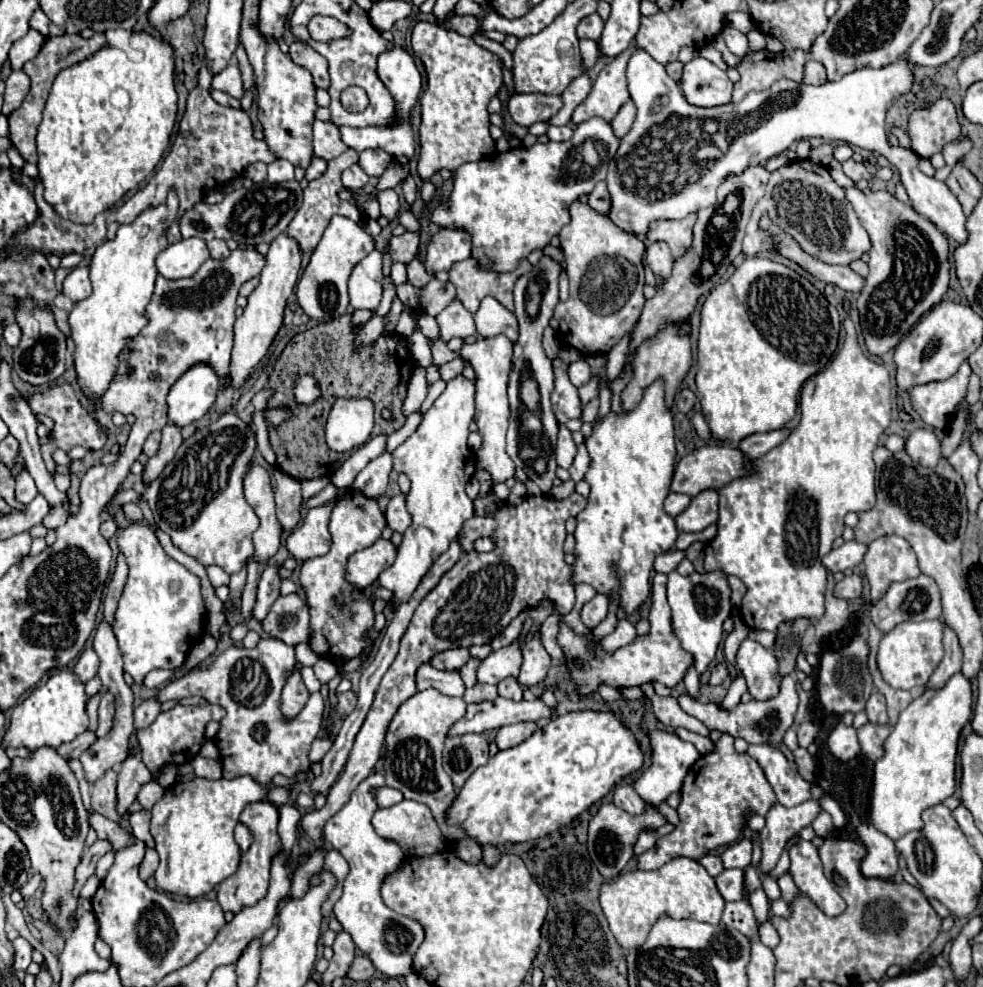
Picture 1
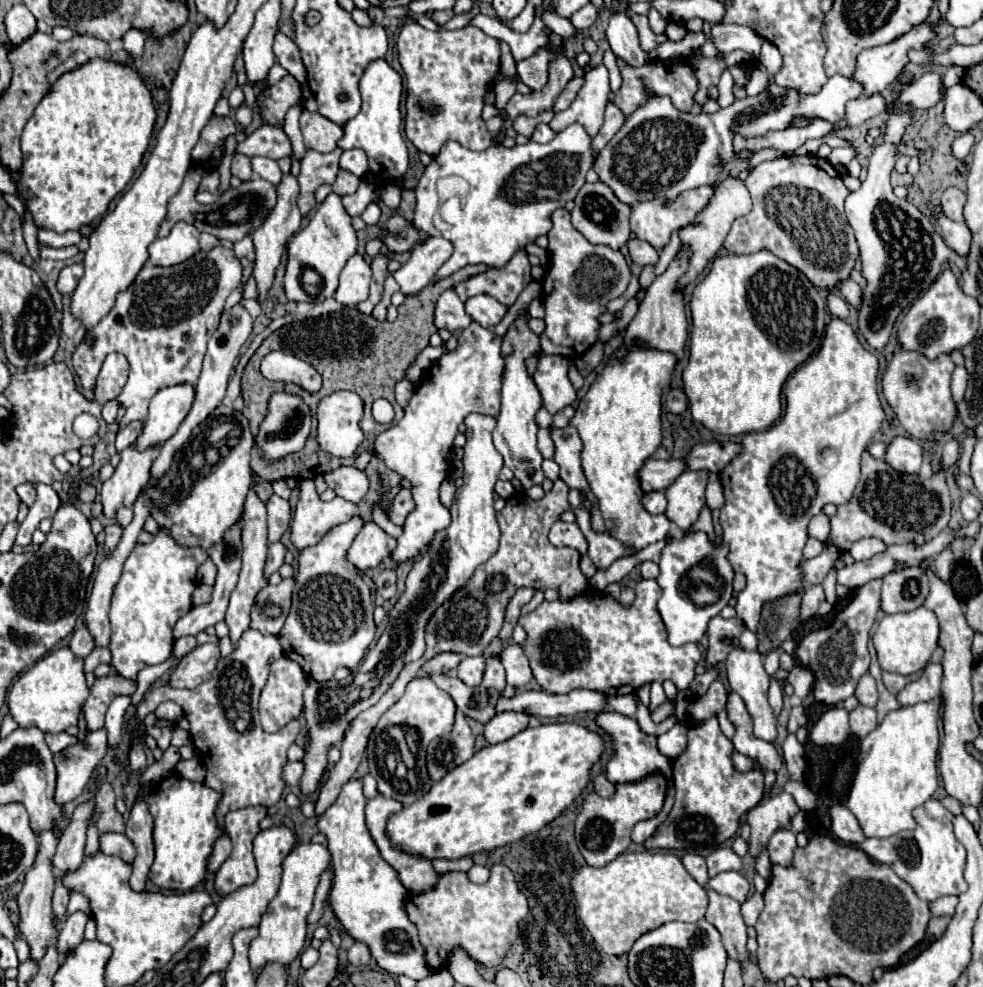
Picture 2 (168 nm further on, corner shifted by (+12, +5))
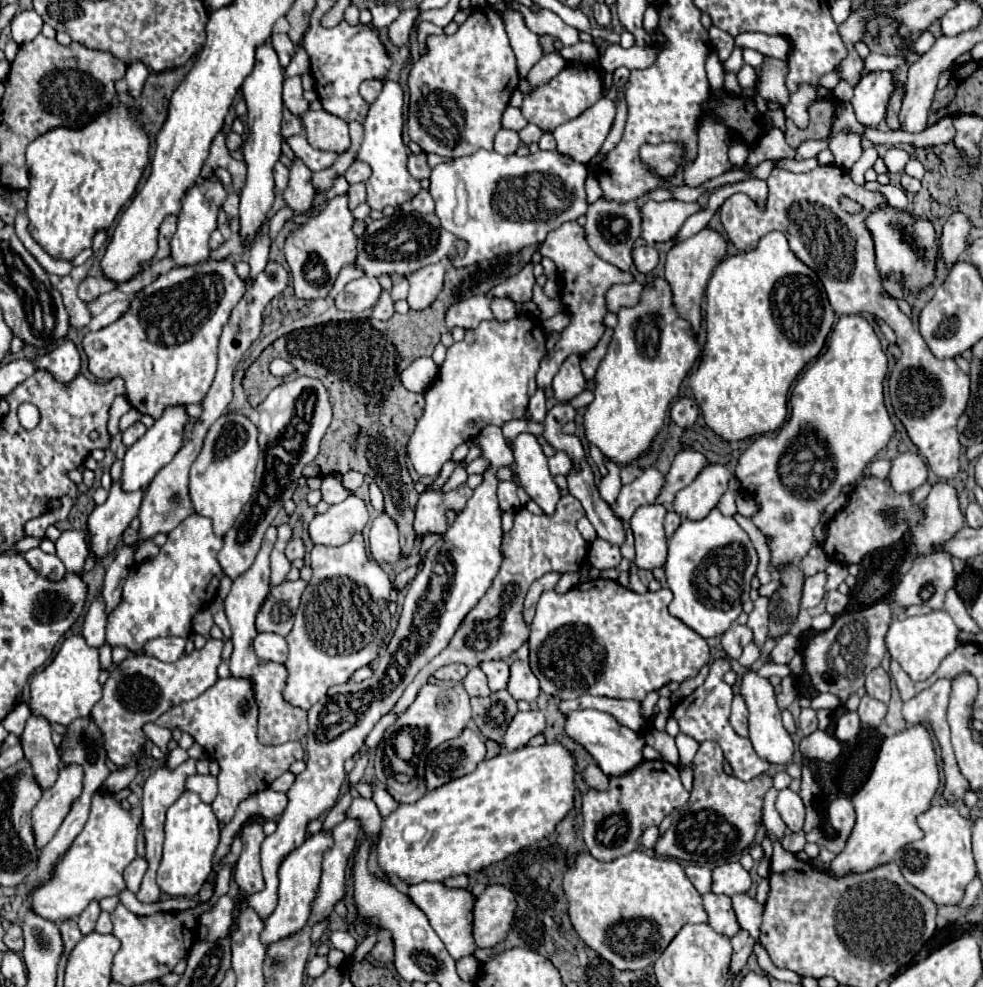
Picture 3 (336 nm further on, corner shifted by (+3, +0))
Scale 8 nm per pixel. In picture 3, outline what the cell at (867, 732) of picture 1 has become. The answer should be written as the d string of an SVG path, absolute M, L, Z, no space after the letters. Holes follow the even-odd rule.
M865 695L859 703L859 717L861 717L863 725L877 727L879 721L885 717L885 713L887 713L887 705L869 695Z

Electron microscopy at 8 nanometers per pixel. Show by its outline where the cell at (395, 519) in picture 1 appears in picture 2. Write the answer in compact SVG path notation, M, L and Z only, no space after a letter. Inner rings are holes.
M400 490L400 492L394 496L394 500L392 500L392 506L390 506L390 510L388 510L388 518L390 518L394 524L402 526L402 524L404 524L404 518L408 516L408 512L412 512L412 508L414 508L414 504L412 504L410 492L408 492L408 490Z

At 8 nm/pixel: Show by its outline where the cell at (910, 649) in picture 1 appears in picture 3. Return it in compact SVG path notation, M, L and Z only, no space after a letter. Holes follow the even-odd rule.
M931 611L921 617L907 617L903 621L893 621L889 625L885 643L895 661L903 667L903 671L913 679L913 681L925 681L929 679L939 663L957 649L959 629L953 623L951 615L947 611Z

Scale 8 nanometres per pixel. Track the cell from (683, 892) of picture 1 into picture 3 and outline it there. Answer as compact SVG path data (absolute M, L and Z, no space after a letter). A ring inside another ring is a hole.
M587 851L577 853L575 865L563 875L563 889L569 901L569 919L577 935L619 971L651 967L683 925L707 921L705 909L701 909L701 895L685 877L683 867L673 859L651 857L643 851L633 851L609 863L595 859Z

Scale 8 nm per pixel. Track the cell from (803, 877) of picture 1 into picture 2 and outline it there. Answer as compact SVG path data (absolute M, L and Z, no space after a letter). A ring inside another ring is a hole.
M778 830L770 842L768 842L768 854L772 864L778 866L792 866L792 858L794 858L794 850L796 850L796 834L790 830Z

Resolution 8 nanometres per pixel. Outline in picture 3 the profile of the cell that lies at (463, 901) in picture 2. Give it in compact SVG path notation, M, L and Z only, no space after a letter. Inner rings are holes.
M489 885L477 899L473 909L473 937L477 947L493 947L505 939L517 901L503 885Z

